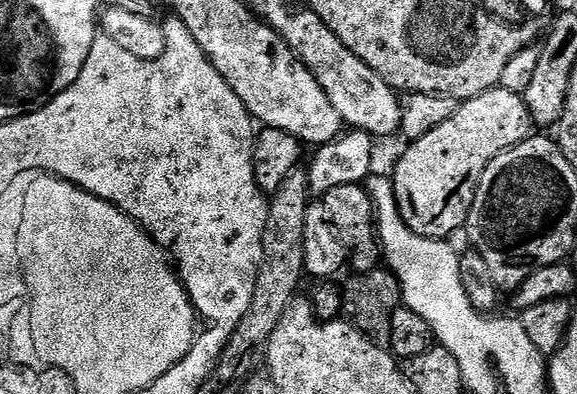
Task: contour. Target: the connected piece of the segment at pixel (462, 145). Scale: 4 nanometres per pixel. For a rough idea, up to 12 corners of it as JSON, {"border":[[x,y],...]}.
{"border":[[519,92],[463,101],[390,172],[404,225],[468,223],[478,182],[533,128]]}

